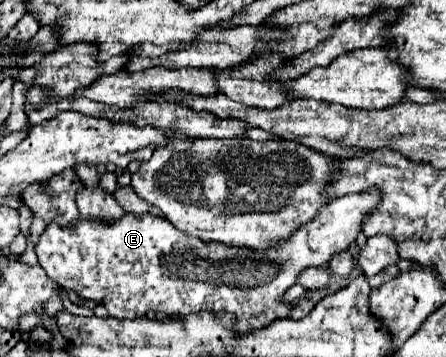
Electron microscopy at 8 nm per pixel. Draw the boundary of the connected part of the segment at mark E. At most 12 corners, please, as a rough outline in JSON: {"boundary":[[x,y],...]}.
{"boundary":[[377,187],[255,253],[153,213],[63,215],[47,277],[111,317],[289,317],[305,267],[349,249]]}

